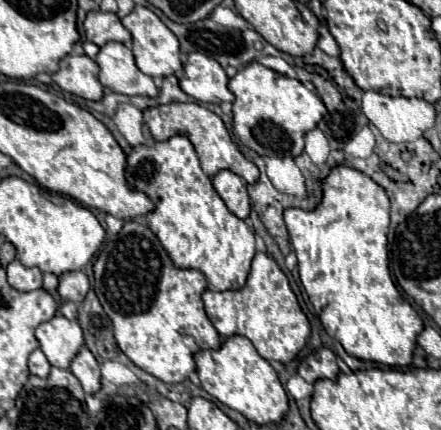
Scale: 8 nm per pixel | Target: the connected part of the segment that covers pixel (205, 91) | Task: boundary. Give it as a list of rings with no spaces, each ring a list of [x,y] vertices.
[[[187,54],[185,78],[179,82],[181,90],[199,102],[233,102],[235,96],[227,88],[229,78],[225,70],[213,58],[205,54]]]

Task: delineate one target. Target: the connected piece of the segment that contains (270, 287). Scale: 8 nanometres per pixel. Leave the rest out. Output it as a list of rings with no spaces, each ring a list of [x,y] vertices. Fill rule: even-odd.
[[[255,254],[247,284],[241,290],[205,290],[203,304],[207,318],[223,338],[235,334],[249,338],[257,352],[269,362],[277,360],[281,364],[287,364],[295,360],[295,356],[305,346],[307,336],[311,334],[309,320],[303,314],[287,276],[279,270],[279,266],[269,254]]]

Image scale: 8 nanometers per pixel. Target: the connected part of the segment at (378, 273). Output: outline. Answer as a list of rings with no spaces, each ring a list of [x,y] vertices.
[[[337,166],[323,180],[323,200],[313,210],[287,208],[285,222],[299,260],[301,284],[319,314],[325,332],[335,338],[347,354],[359,360],[371,360],[385,366],[409,366],[417,336],[423,332],[423,322],[411,304],[399,294],[389,274],[388,239],[390,225],[390,200],[385,190],[367,174],[351,168]]]

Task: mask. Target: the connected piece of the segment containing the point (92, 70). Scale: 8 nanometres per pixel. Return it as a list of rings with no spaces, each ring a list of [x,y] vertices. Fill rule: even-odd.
[[[69,54],[65,56],[61,62],[59,62],[59,70],[53,74],[53,82],[59,84],[61,90],[69,92],[69,94],[75,94],[75,96],[81,96],[85,100],[101,100],[103,94],[105,94],[105,88],[103,84],[99,82],[99,66],[95,60],[91,60],[89,56],[75,56],[75,54]]]

